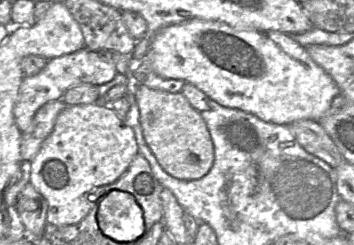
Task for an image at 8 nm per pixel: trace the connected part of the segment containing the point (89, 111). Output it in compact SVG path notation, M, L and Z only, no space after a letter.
M96 102L67 106L57 117L51 134L30 163L29 182L48 203L47 223L65 226L82 221L91 209L88 196L92 190L116 182L127 171L138 154L134 130L110 105Z

